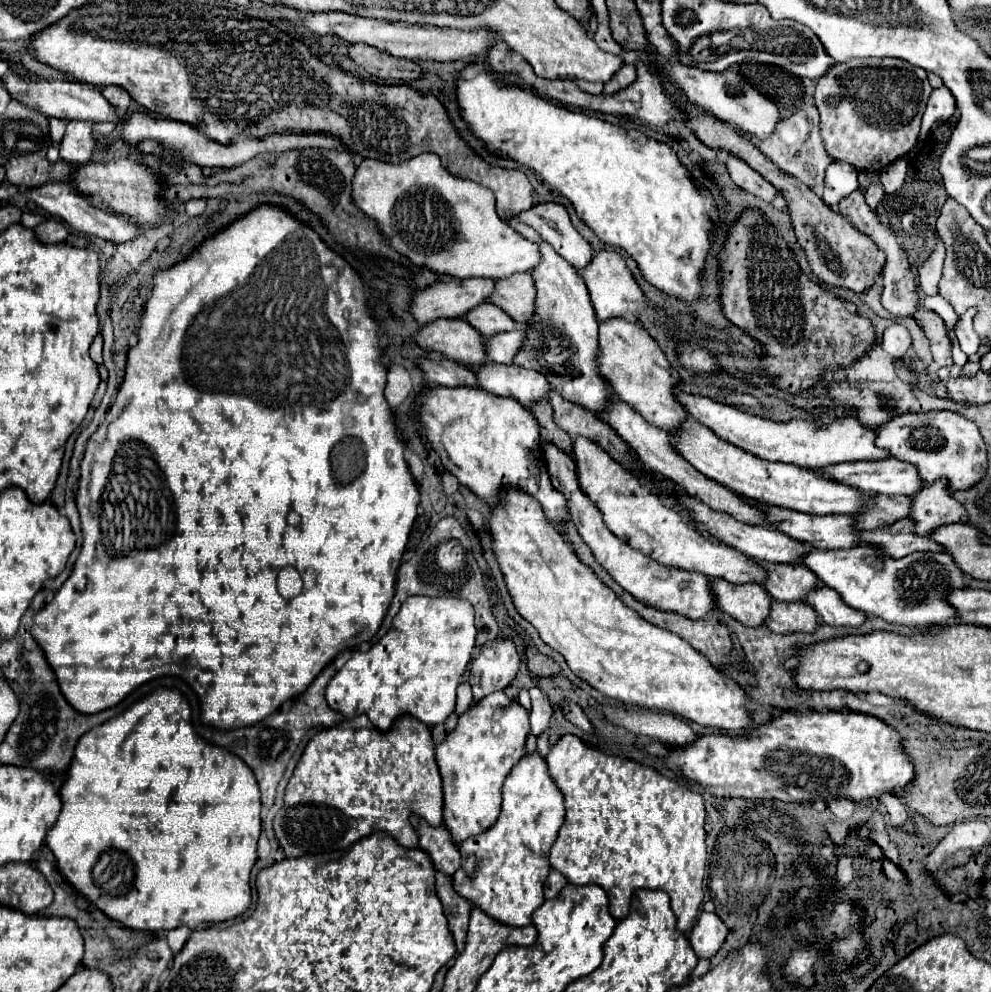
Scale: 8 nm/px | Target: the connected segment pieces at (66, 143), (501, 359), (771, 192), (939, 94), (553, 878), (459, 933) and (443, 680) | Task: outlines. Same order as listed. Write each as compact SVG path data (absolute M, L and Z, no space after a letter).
M72 120L67 124L65 137L59 145L59 153L71 165L85 165L91 159L96 141L91 122Z
M515 329L501 333L499 337L487 337L487 339L491 339L491 361L513 365L515 355L521 351L527 335L521 329Z
M729 153L725 165L727 165L727 171L729 171L731 179L733 179L739 187L743 187L745 191L761 197L763 201L769 201L769 203L773 201L777 189L775 189L769 181L765 181L749 163L745 163L743 159L739 159L739 157L735 157L735 155Z
M945 85L939 89L933 89L927 109L925 109L925 115L923 115L919 141L923 141L927 137L927 133L931 133L935 129L937 123L947 121L953 113L955 113L955 97L951 95L951 91Z
M551 869L549 877L547 877L547 881L545 881L545 897L547 897L547 899L555 897L565 885L567 885L565 875L563 875L561 871L557 871L557 869Z
M443 873L435 875L435 885L437 885L439 899L443 901L443 909L447 913L451 933L455 937L457 953L461 953L463 947L465 947L465 939L467 939L469 915L471 915L471 909L473 909L471 901L467 901L465 897L461 897L455 891L455 887L453 887L453 879L451 877L443 877Z
M411 595L379 643L369 651L351 651L349 661L327 685L327 703L345 717L365 713L377 729L389 729L397 717L407 713L429 727L443 723L455 709L455 689L471 661L475 633L469 601Z

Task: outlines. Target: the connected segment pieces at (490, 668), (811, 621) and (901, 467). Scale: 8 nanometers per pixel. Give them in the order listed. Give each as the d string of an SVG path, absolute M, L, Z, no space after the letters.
M493 639L479 647L471 663L469 683L473 687L473 697L483 699L485 695L505 689L519 671L519 655L511 639Z
M773 603L771 615L765 625L773 633L815 633L819 627L819 617L815 609L807 603Z
M895 457L891 459L883 459L883 461L855 461L855 463L841 463L841 465L833 465L833 467L825 467L821 469L823 473L831 475L831 479L839 479L839 483L863 489L863 491L873 491L873 493L885 493L885 495L909 495L915 497L915 493L923 491L923 487L927 487L927 483L921 479L919 469L907 461L899 461Z

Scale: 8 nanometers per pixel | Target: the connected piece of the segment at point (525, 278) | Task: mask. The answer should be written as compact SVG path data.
M517 273L515 277L497 281L495 297L491 297L491 303L507 311L509 317L517 321L521 327L531 327L537 307L535 299L537 299L537 287L531 273Z

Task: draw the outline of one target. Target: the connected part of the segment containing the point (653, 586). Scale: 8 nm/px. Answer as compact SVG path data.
M543 443L543 459L545 459L545 465L549 469L551 483L555 485L555 489L559 489L567 497L571 521L575 523L579 535L589 545L595 559L605 567L605 571L625 591L629 591L635 599L643 601L645 605L657 607L661 611L677 611L677 613L683 613L685 617L691 617L691 619L701 619L715 607L715 595L713 595L713 589L711 589L711 579L707 579L705 575L699 575L699 573L687 573L687 571L681 571L681 569L675 569L675 567L665 567L665 565L657 563L655 559L651 559L649 555L629 547L625 541L617 539L605 527L601 511L595 509L597 505L579 487L579 477L577 477L575 463L573 463L571 457L567 457L561 449L555 449L555 445Z

